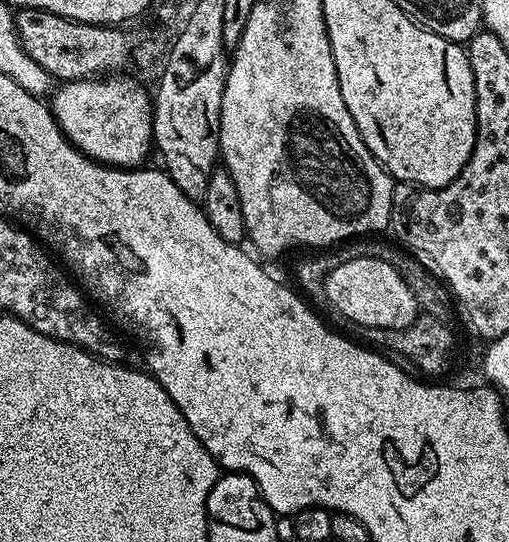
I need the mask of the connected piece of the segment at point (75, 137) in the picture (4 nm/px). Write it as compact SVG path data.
M126 76L63 82L53 91L48 105L66 139L80 152L106 166L138 168L152 150L154 104L151 91L146 91L134 78L122 77Z

